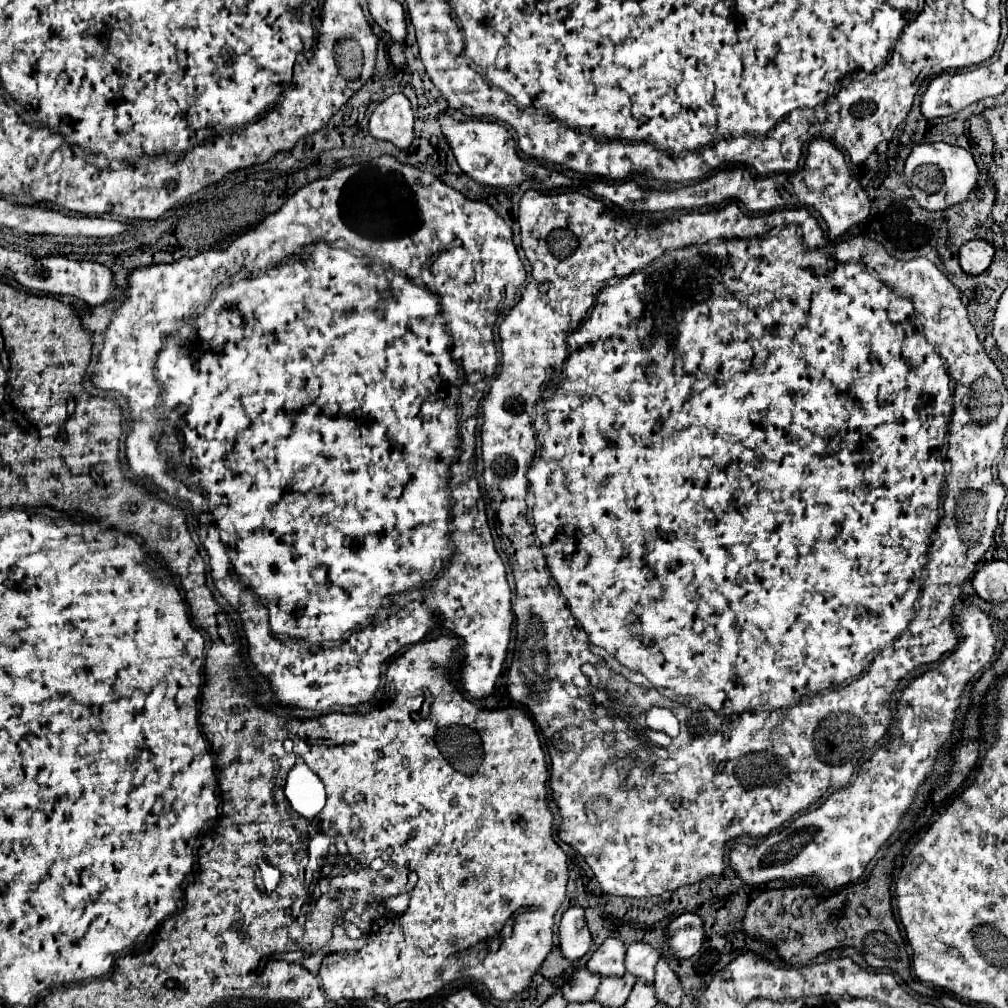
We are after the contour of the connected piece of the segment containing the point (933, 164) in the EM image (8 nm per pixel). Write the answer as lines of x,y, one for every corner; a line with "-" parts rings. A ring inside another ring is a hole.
946,142
934,144
918,144
912,148
906,164
904,164
904,180
912,190
912,198
924,210
946,210
968,198
970,190
976,186
978,168
968,150

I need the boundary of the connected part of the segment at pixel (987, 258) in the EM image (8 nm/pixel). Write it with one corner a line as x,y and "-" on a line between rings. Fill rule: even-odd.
970,240
960,248
960,266
966,274
982,274
994,256
994,246
986,240

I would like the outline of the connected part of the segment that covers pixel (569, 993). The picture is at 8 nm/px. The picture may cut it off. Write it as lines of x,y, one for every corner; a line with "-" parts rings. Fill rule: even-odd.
578,970
574,972
574,976
562,986
562,994
568,1002
588,1002
592,1000
596,988
600,984
600,976
590,976
590,972
584,970

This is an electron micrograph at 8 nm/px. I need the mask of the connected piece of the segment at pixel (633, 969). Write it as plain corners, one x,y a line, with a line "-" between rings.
634,942
628,946
624,966
626,966
626,972
630,972
632,976
646,980
646,984
652,984
654,982
654,966
656,966
658,958
660,958
658,948
652,948
642,942

